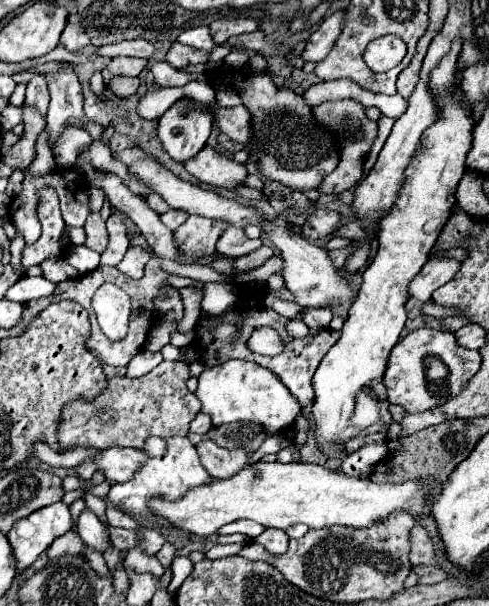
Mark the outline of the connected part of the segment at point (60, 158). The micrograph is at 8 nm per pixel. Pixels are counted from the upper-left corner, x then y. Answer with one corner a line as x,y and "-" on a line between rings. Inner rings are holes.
69,127
67,133
65,133
63,137
59,137
57,147
55,147
57,165
59,165
61,169
71,167
71,165
77,161
81,149
83,149
83,147
89,147
91,143
93,143
93,139
91,139
91,135
89,135
85,129

